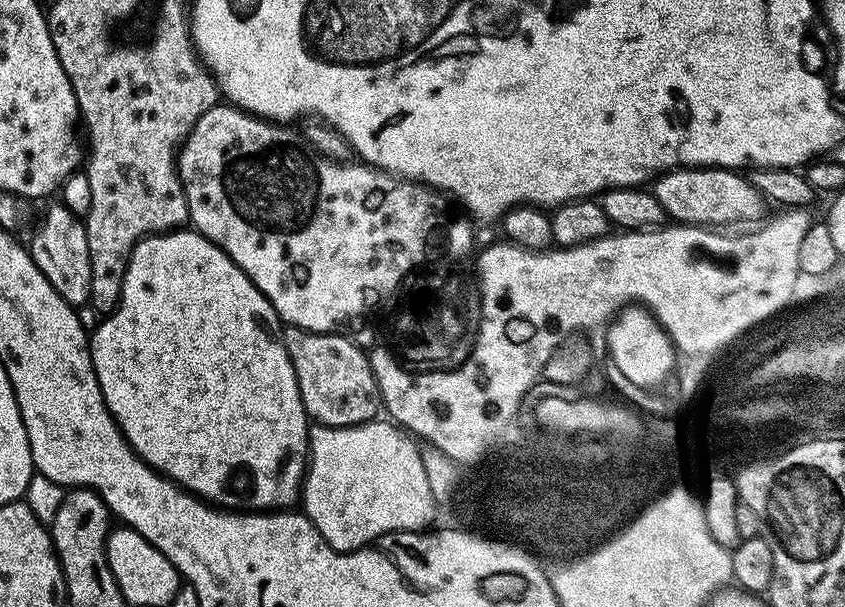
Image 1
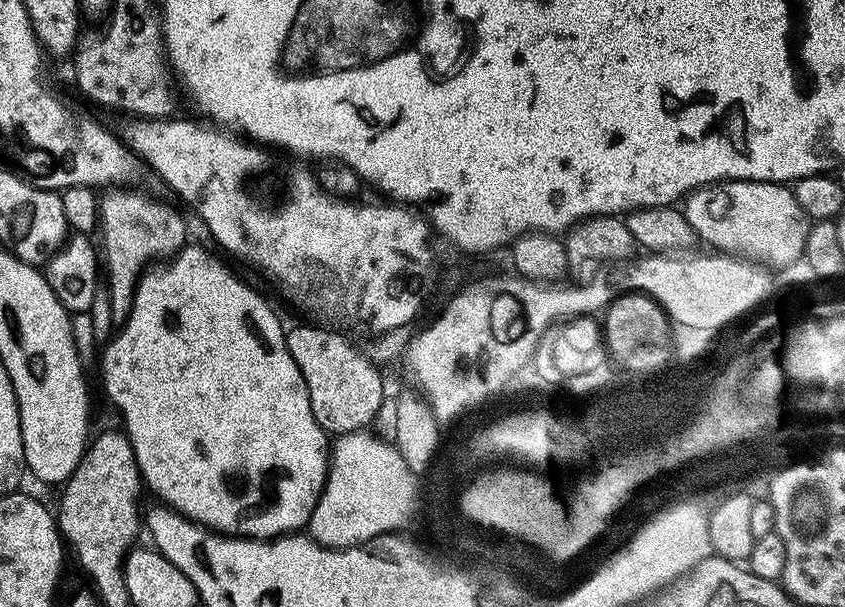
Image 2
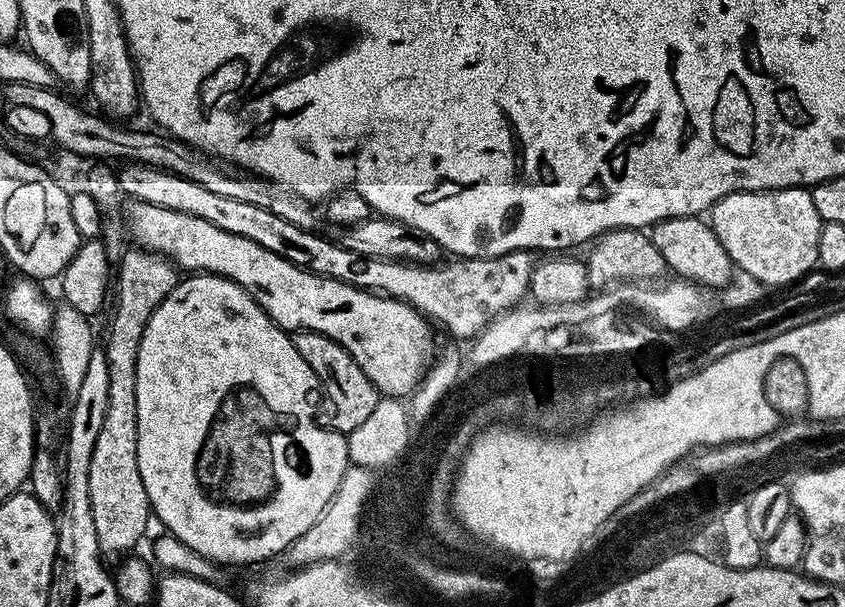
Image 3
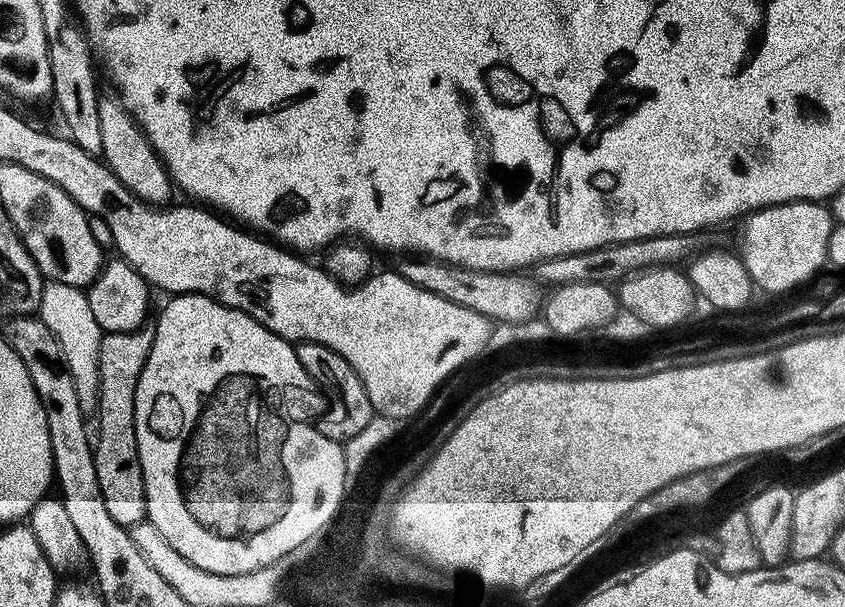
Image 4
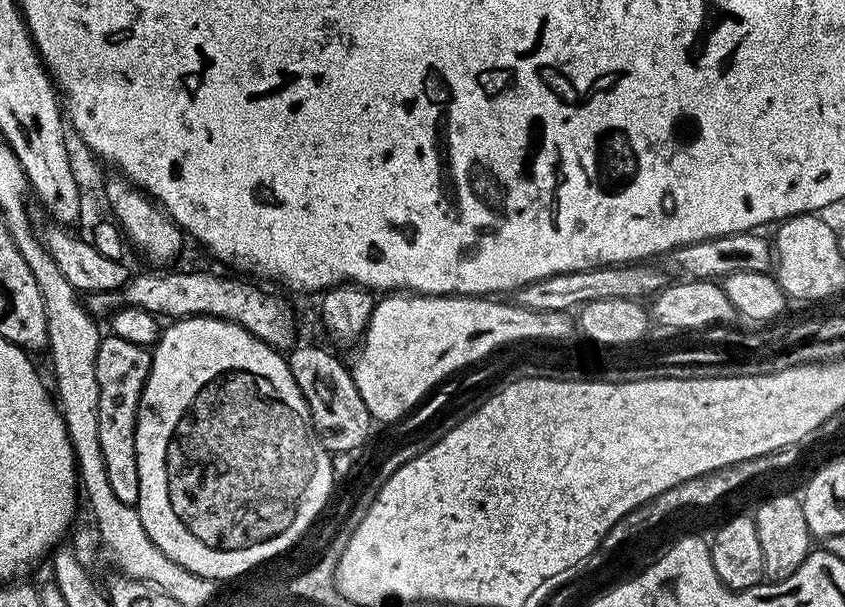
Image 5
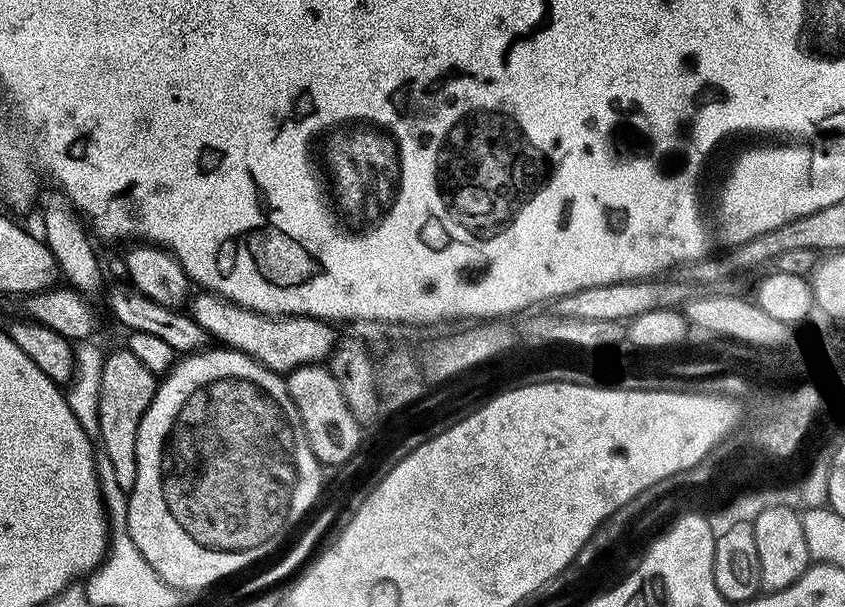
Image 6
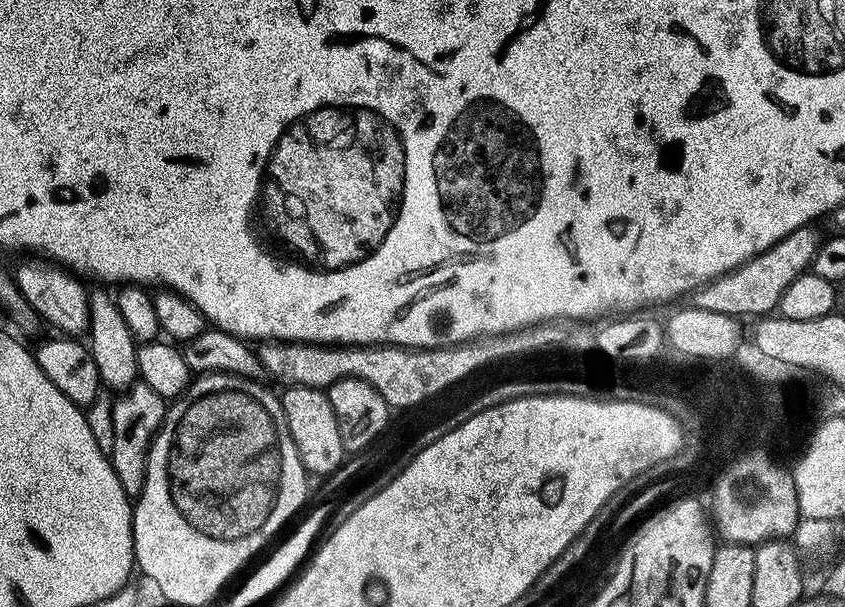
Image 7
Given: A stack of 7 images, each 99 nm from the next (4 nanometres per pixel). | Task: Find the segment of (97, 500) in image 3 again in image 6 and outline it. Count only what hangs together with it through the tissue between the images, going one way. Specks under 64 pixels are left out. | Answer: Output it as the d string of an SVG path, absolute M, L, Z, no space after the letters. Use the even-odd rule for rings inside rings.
M120 346L104 357L102 366L102 390L98 394L99 447L106 450L114 466L118 486L126 493L131 492L136 481L136 435L138 426L150 406L158 387L157 373L146 370L142 362L127 346Z

